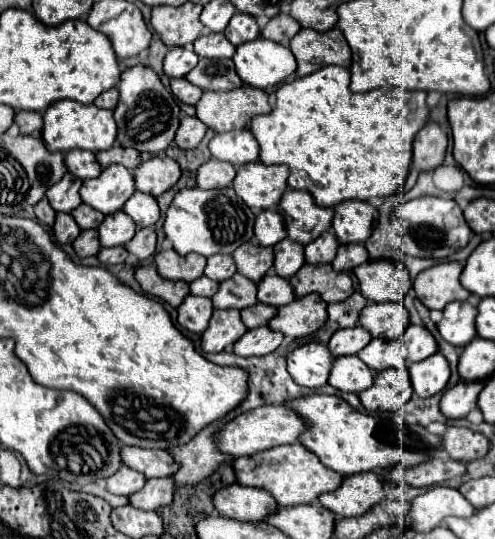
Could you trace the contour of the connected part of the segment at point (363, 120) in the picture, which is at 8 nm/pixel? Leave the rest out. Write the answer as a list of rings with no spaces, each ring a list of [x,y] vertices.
[[[325,66],[325,68],[321,68],[321,70],[317,70],[317,72],[309,74],[309,76],[297,78],[293,82],[285,82],[277,90],[273,110],[269,114],[265,114],[265,116],[255,116],[251,120],[251,134],[255,136],[255,140],[259,142],[259,148],[261,148],[259,160],[263,164],[285,164],[285,166],[289,166],[289,170],[291,170],[291,176],[287,180],[289,186],[295,188],[295,190],[305,190],[305,192],[313,194],[313,200],[319,206],[325,206],[325,208],[337,206],[339,202],[345,202],[345,200],[369,200],[373,196],[391,196],[391,194],[395,194],[397,188],[405,182],[407,172],[409,172],[413,138],[425,126],[427,116],[429,116],[429,108],[425,104],[427,92],[421,92],[421,90],[409,92],[409,90],[397,90],[397,88],[377,88],[377,90],[371,90],[371,92],[365,92],[365,94],[355,94],[355,92],[349,90],[349,78],[351,78],[351,74],[349,74],[347,68],[343,68],[343,66]]]

